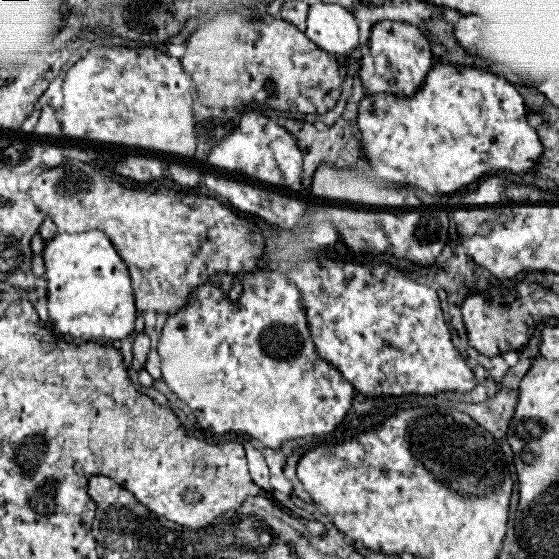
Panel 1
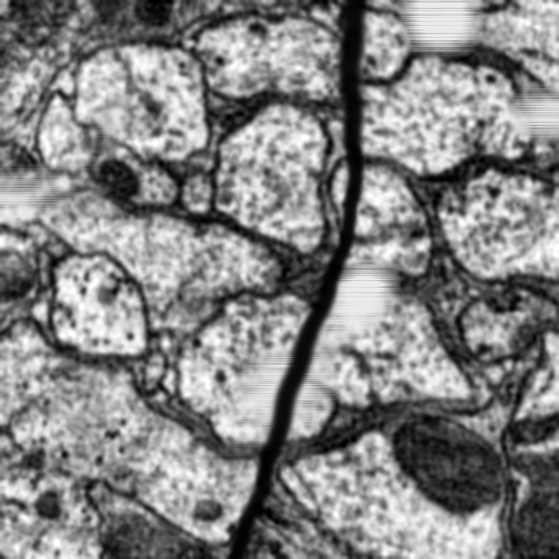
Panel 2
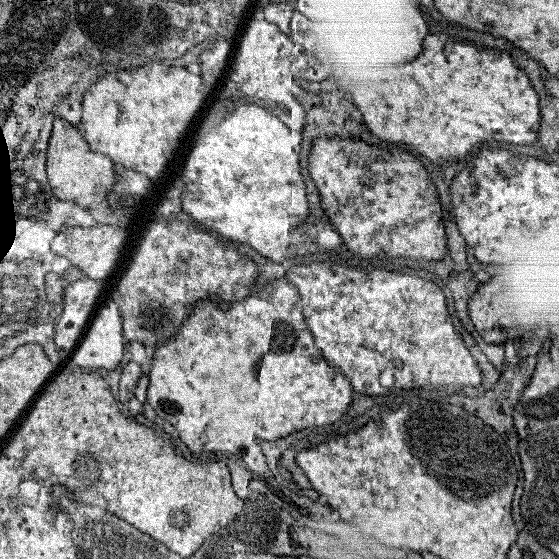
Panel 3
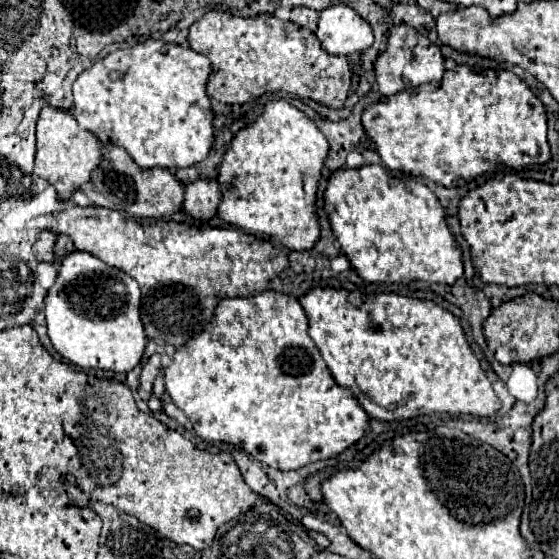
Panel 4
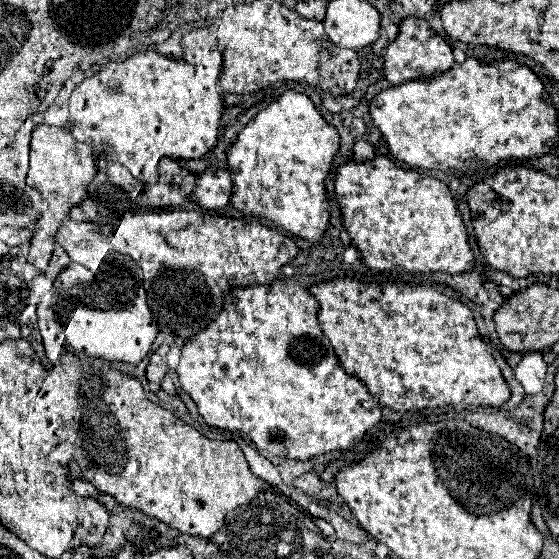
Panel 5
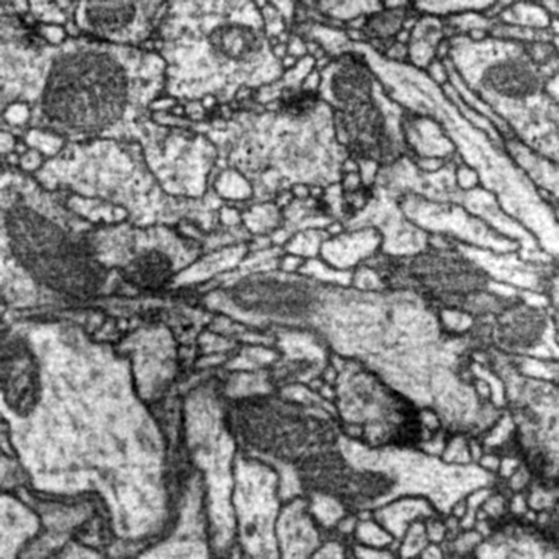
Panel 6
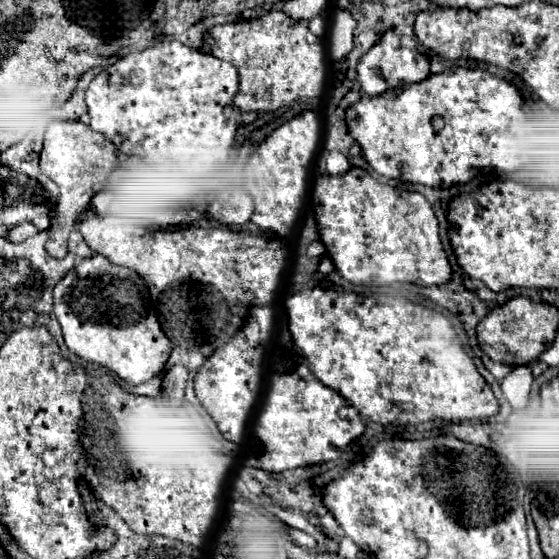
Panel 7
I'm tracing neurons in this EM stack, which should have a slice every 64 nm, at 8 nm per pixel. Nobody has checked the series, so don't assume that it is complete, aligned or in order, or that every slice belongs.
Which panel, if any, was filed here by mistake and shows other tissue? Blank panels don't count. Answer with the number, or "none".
6

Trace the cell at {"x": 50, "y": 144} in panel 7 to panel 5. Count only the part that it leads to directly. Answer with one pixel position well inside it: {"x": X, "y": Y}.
{"x": 61, "y": 169}

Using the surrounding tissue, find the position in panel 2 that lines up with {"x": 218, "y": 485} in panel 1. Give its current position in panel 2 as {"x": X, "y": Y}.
{"x": 236, "y": 497}

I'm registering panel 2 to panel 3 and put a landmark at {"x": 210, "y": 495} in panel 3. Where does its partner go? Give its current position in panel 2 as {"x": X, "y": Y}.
{"x": 242, "y": 489}

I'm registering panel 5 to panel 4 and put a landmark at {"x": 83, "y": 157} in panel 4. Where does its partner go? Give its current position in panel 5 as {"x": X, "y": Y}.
{"x": 76, "y": 169}

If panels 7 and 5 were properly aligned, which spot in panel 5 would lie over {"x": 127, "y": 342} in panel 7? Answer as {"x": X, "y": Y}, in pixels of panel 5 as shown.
{"x": 120, "y": 328}

